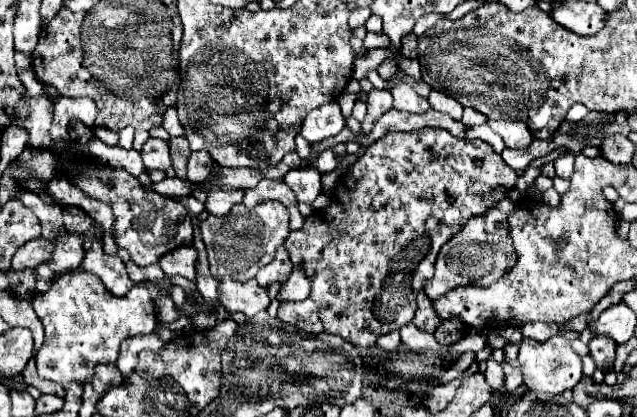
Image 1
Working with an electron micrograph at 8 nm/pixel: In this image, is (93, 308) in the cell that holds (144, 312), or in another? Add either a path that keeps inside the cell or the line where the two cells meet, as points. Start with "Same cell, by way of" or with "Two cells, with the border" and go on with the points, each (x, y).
Same cell, by way of (118, 311)

